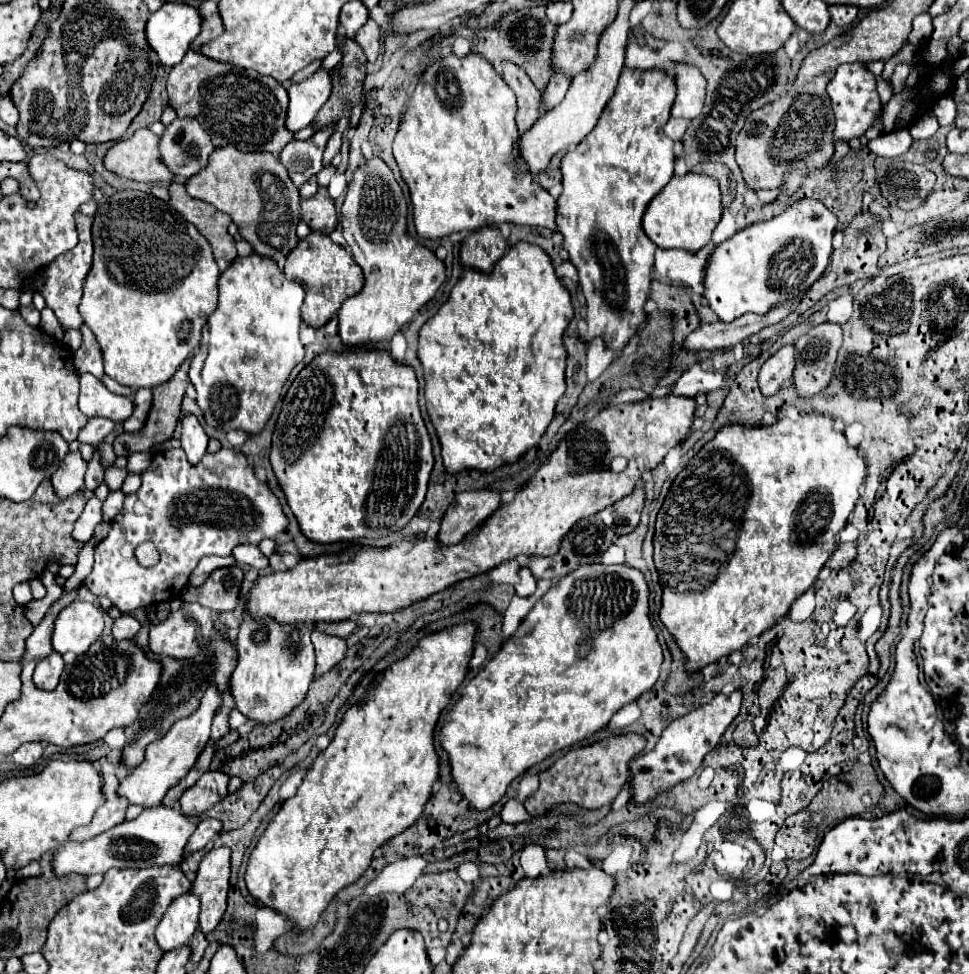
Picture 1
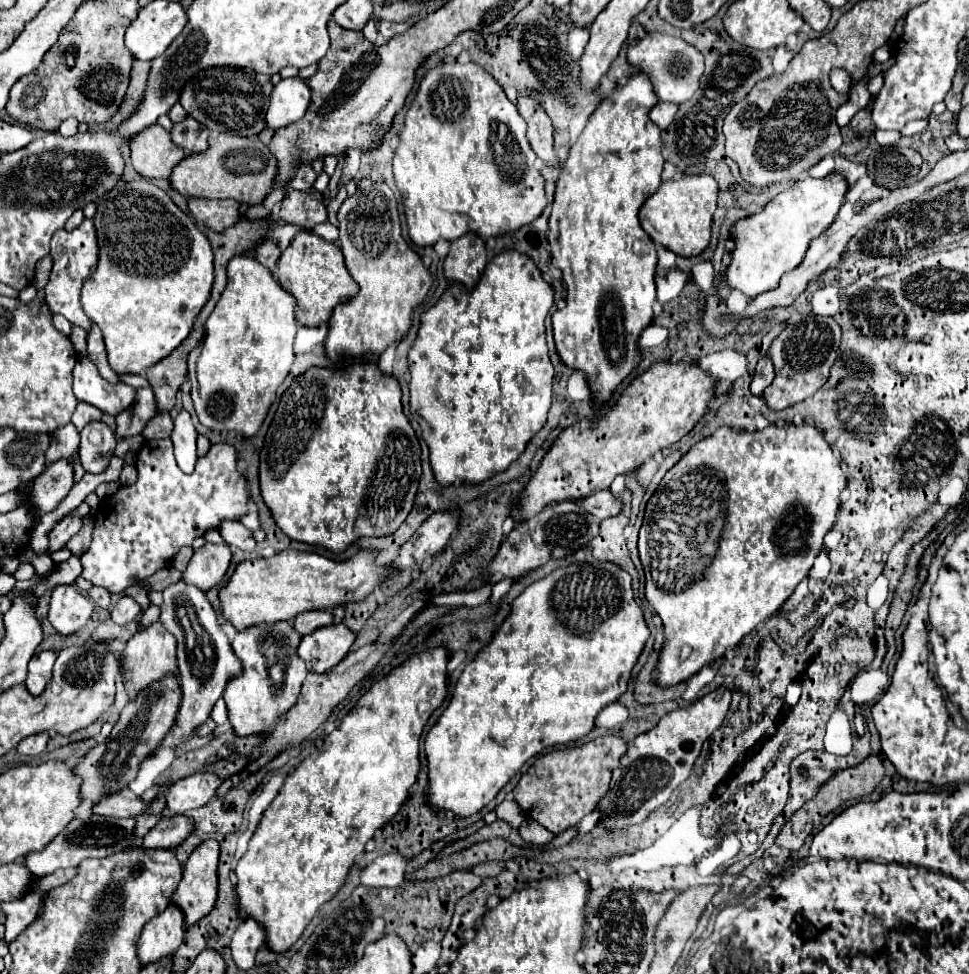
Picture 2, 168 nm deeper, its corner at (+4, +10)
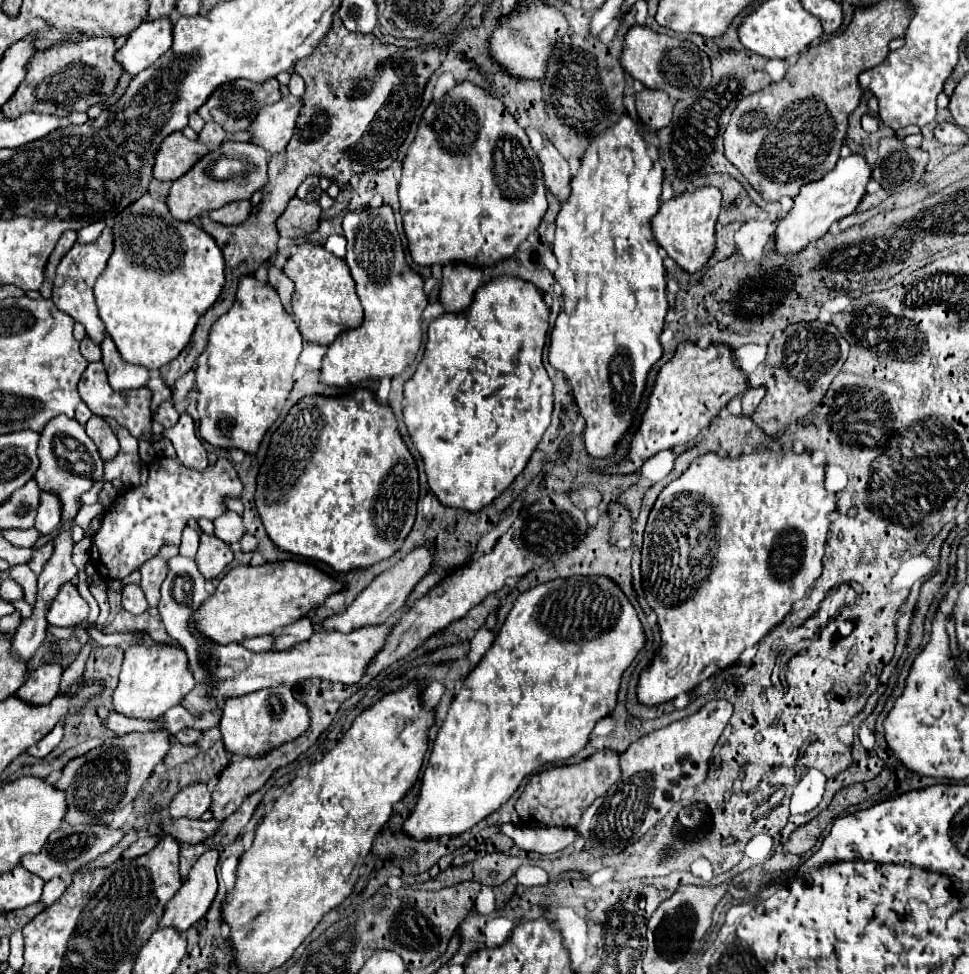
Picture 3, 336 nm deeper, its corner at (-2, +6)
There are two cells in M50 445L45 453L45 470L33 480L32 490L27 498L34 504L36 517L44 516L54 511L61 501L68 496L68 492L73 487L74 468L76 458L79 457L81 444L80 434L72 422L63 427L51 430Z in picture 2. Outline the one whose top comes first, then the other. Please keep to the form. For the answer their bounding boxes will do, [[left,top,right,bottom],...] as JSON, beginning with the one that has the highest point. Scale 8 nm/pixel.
[[45,422,81,466],[27,460,74,517]]

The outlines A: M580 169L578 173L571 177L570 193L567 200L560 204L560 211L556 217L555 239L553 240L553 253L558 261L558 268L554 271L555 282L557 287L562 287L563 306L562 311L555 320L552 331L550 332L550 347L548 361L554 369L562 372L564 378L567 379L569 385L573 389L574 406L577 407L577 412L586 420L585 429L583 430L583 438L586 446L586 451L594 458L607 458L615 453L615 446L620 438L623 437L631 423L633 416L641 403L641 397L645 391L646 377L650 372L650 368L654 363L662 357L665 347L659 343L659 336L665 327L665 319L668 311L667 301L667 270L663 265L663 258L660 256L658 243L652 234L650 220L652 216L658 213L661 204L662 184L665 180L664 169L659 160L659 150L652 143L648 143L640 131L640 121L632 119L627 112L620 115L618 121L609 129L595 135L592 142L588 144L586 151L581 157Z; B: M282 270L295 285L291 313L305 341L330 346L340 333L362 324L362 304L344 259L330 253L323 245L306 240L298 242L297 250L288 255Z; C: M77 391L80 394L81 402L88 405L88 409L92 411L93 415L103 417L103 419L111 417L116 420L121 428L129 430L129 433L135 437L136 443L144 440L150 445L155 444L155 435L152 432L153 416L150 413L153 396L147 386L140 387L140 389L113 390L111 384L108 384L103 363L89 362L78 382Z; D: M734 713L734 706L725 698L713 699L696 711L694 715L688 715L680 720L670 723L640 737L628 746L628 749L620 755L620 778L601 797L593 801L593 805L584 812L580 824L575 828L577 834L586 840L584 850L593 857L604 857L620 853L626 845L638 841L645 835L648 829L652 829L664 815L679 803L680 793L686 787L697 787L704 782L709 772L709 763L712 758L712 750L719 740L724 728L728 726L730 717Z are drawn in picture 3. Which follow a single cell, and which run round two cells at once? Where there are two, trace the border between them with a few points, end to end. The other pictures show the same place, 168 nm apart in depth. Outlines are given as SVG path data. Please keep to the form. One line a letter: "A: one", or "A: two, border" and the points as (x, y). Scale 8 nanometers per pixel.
A: one
B: one
C: one
D: one

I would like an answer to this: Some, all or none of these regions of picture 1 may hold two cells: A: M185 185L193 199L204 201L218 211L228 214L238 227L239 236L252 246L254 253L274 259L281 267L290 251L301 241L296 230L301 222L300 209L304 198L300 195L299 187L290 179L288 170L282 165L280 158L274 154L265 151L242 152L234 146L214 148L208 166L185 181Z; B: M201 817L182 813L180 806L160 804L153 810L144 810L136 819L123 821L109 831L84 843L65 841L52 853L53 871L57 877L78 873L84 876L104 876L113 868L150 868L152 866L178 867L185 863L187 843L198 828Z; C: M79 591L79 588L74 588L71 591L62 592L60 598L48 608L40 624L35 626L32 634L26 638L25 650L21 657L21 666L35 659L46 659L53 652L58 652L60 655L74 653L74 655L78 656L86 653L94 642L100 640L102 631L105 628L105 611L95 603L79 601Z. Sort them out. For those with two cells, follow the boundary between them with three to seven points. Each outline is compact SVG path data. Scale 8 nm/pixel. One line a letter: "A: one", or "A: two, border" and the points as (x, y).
A: one
B: one
C: two, border (77, 600), (72, 601), (55, 618), (51, 637), (53, 651)

